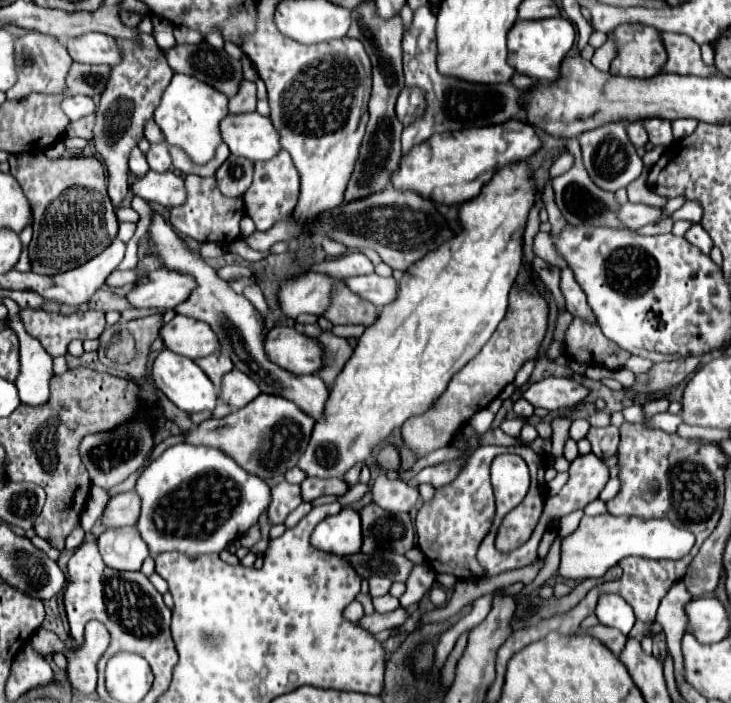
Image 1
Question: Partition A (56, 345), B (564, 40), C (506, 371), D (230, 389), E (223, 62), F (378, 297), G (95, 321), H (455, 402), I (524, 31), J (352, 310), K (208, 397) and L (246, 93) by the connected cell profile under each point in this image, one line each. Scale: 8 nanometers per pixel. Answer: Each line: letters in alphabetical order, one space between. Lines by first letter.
A G
B I
C H
D
E
F
J
K
L

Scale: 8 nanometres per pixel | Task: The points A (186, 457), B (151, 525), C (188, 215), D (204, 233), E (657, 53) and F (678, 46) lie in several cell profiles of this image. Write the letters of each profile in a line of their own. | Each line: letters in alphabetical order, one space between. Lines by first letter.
A B
C D
E
F

